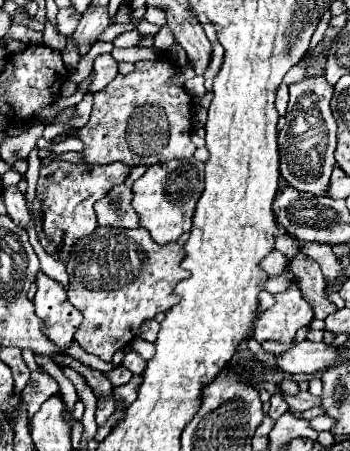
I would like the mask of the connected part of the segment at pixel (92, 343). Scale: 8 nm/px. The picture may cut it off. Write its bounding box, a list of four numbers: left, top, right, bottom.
[67,227,189,361]

